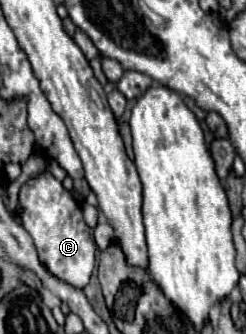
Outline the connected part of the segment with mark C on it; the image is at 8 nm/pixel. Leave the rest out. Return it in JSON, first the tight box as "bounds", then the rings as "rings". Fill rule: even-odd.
{"bounds":[18,171,96,289],"rings":[[[44,171],[30,177],[22,185],[18,199],[20,199],[18,205],[22,209],[22,215],[20,215],[22,227],[34,239],[40,261],[48,267],[52,275],[68,281],[74,287],[80,287],[80,289],[86,287],[94,269],[96,243],[90,233],[90,227],[82,217],[82,207],[74,201],[70,191],[64,189],[54,175]]]}

